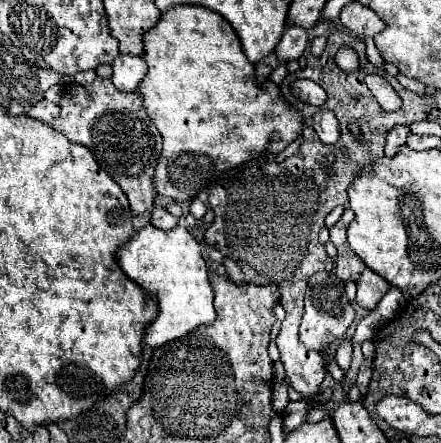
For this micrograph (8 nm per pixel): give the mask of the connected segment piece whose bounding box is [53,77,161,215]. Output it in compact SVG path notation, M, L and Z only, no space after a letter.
M97 77L89 85L67 83L61 91L59 107L61 113L53 121L53 129L93 153L99 167L123 189L135 215L151 211L155 199L153 173L161 153L161 133L147 117L139 95L119 91L109 79Z

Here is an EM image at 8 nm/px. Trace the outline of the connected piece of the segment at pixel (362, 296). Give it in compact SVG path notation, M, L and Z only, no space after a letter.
M365 269L357 281L357 303L365 309L375 309L389 289L391 285L383 277L375 277L375 271Z

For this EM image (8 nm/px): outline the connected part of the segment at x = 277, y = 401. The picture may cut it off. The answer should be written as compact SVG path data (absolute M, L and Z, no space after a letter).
M277 381L277 383L275 383L271 401L273 401L273 407L275 407L277 413L283 413L283 411L285 411L285 407L287 407L287 403L289 403L289 397L287 397L287 385L285 385L283 381Z

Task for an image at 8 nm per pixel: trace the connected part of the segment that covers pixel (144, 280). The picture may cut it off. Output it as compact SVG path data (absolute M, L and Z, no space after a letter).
M145 225L117 249L115 259L123 273L157 301L157 317L147 325L143 337L149 347L161 347L163 343L183 337L199 325L207 325L215 319L213 289L207 279L201 245L185 225L177 225L169 231Z

